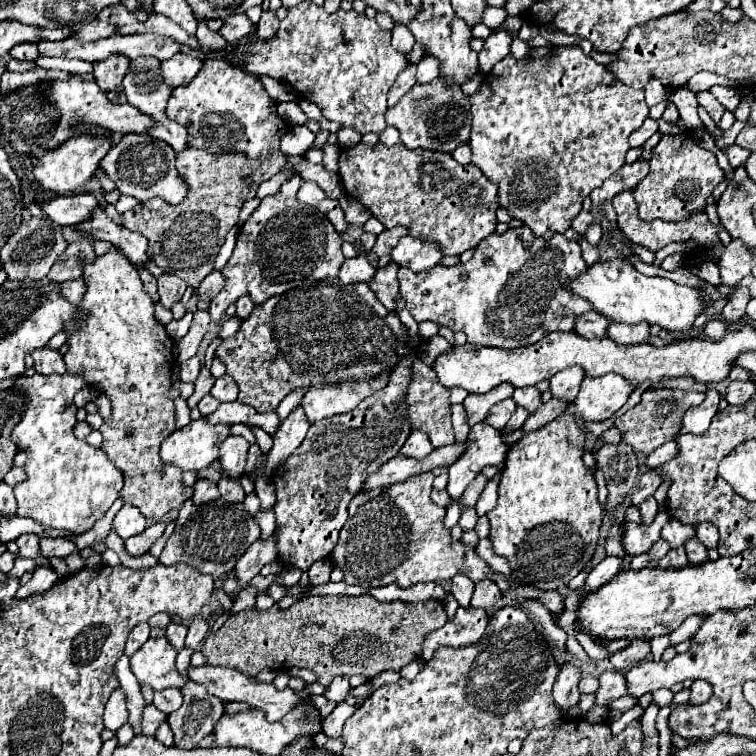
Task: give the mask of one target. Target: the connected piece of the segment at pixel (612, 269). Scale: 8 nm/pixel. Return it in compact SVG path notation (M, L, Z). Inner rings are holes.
M615 259L591 265L579 277L567 281L567 289L577 297L583 297L591 303L591 309L605 315L609 321L621 323L639 323L647 321L649 325L659 325L665 331L687 331L693 327L697 315L707 307L701 301L701 289L677 285L667 277L647 277L641 275L629 261Z

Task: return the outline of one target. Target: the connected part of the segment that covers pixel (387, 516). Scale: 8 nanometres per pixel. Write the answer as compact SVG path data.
M429 471L389 485L387 489L373 489L371 493L359 493L353 497L349 503L349 519L339 533L337 547L331 553L337 567L345 573L345 583L361 587L397 583L399 587L411 587L423 581L449 581L461 571L475 583L481 579L497 581L503 595L509 595L515 601L533 599L539 601L553 617L561 615L565 611L565 597L559 591L533 589L513 577L499 575L477 557L475 547L463 545L451 537L451 531L443 525L445 507L439 507L429 499L433 479L435 475Z

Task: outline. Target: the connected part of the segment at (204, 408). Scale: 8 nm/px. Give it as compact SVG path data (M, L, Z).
M205 395L205 397L199 401L199 411L201 411L201 415L211 415L217 407L219 407L219 401L217 401L215 397L211 397L211 395Z

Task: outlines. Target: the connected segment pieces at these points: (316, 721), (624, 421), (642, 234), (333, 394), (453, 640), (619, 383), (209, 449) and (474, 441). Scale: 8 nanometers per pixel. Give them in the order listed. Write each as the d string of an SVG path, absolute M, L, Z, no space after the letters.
M297 705L287 717L283 717L281 721L277 723L269 723L265 719L265 715L261 711L245 711L245 713L235 713L235 715L229 715L225 713L219 723L215 725L215 741L211 747L249 747L249 749L257 749L257 753L263 753L263 755L277 755L285 745L289 745L297 735L315 735L321 731L321 719L319 719L319 713L313 705L305 707L305 705Z
M649 389L649 391L643 393L643 399L641 399L639 405L629 409L625 415L617 417L615 427L619 429L623 441L629 443L635 449L635 453L649 455L657 447L661 447L663 443L667 443L667 441L671 441L671 439L675 439L679 435L681 419L685 415L685 411L689 407L693 407L693 405L699 405L703 399L705 399L705 393L697 393L697 391Z
M633 191L617 193L617 195L613 197L613 207L615 207L615 211L617 211L617 225L619 225L619 229L627 235L627 239L631 239L633 243L639 243L639 245L647 247L649 251L659 251L659 249L663 249L663 247L669 245L669 243L695 241L699 255L701 255L701 251L705 251L705 249L715 249L713 261L719 261L719 257L723 255L723 249L725 249L725 247L723 247L723 243L719 241L717 229L715 229L713 223L707 219L707 213L705 213L705 211L693 213L689 219L683 219L683 221L677 221L677 223L671 223L671 221L643 221L643 219L639 219L637 205L635 205L635 199L633 199Z
M385 369L379 377L371 377L369 381L343 381L339 385L323 385L323 387L311 387L301 407L307 413L307 419L311 423L317 423L321 419L347 413L355 409L365 397L373 395L375 391L383 389L389 383L391 371Z
M459 607L453 621L449 621L447 625L443 625L437 631L431 631L425 637L421 657L425 661L429 661L431 655L435 653L435 649L439 649L443 645L465 647L465 645L471 645L471 643L479 641L487 623L489 623L489 617L487 617L485 609L473 609L473 607L463 609L463 607Z
M615 373L603 377L585 377L573 405L581 419L605 421L627 403L633 391L635 385Z
M205 417L177 429L161 445L161 459L183 471L201 471L219 457L219 445L231 435L229 425L211 425Z
M477 423L471 427L469 433L469 447L465 455L459 457L449 467L449 483L447 483L447 493L453 501L457 501L467 485L481 473L485 465L497 465L503 463L507 453L505 443L501 441L501 433L493 429L487 423Z

